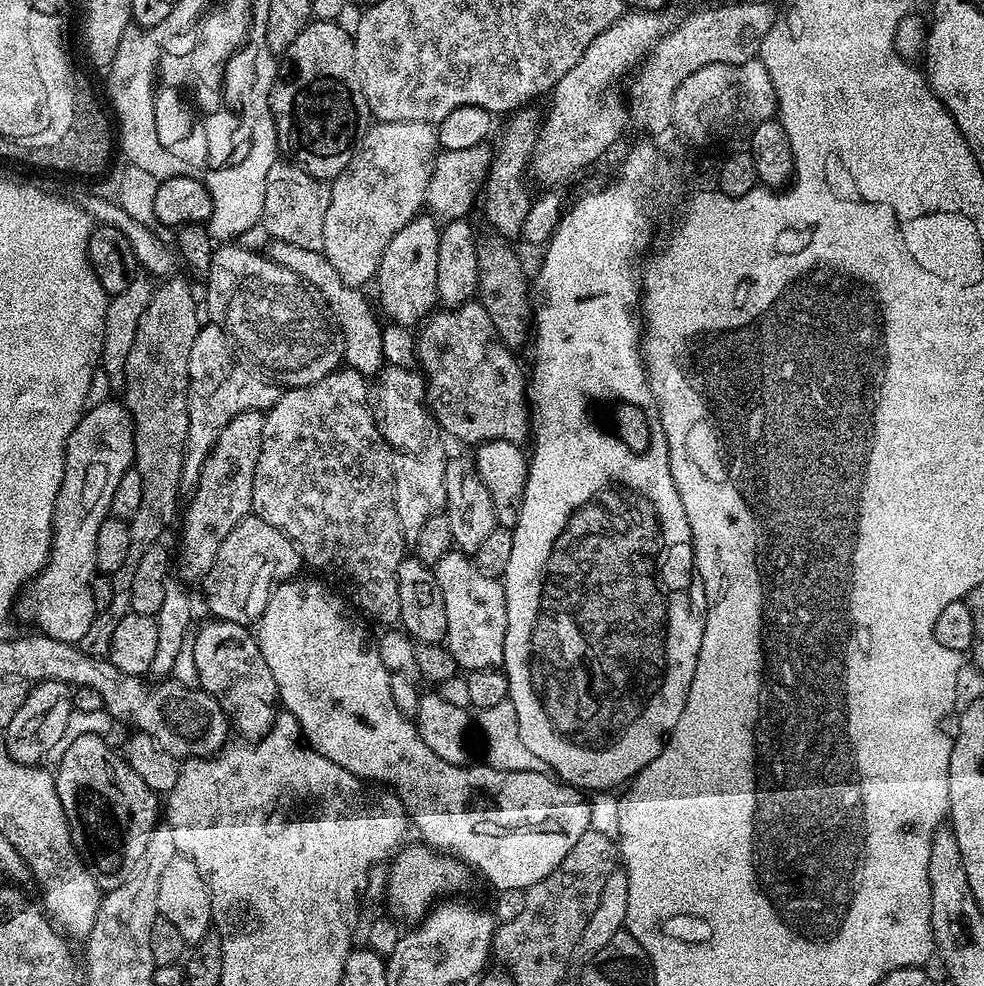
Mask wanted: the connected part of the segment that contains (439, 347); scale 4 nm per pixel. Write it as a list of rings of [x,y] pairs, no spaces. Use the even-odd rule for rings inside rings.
[[[478,302],[459,304],[457,308],[436,310],[419,325],[415,333],[416,358],[426,377],[426,399],[432,417],[440,426],[441,433],[453,436],[464,444],[479,446],[490,440],[505,440],[523,445],[530,436],[530,409],[526,399],[526,376],[520,373],[513,349],[502,342],[490,314]]]

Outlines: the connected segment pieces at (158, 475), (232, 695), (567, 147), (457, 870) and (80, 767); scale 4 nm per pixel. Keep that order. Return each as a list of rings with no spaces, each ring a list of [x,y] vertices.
[[[168,278],[161,288],[157,287],[134,334],[134,346],[126,360],[122,383],[124,396],[122,403],[132,416],[132,437],[134,438],[134,467],[142,474],[142,503],[138,514],[128,521],[132,549],[126,553],[126,562],[119,570],[110,573],[114,595],[110,606],[99,609],[90,622],[90,630],[82,634],[79,649],[87,656],[107,657],[110,638],[118,622],[132,611],[130,589],[134,583],[134,570],[138,561],[151,544],[161,543],[164,531],[178,520],[176,503],[182,493],[182,466],[184,449],[188,447],[188,371],[190,370],[190,350],[194,338],[198,338],[202,327],[192,288],[184,280]]]
[[[215,618],[209,621],[209,624],[195,629],[190,642],[199,687],[218,701],[231,727],[235,731],[237,728],[245,741],[260,740],[272,729],[272,722],[278,715],[274,674],[270,674],[270,666],[266,666],[266,658],[262,658],[262,650],[255,635],[245,625]]]
[[[632,10],[626,12],[602,34],[594,38],[594,42],[587,47],[582,58],[561,78],[550,93],[552,109],[543,121],[540,138],[536,143],[536,153],[532,156],[530,165],[531,175],[537,176],[544,186],[560,186],[563,180],[579,174],[583,168],[591,166],[595,160],[600,160],[616,144],[620,136],[620,108],[616,104],[600,104],[604,100],[604,91],[619,78],[623,72],[632,71],[646,58],[659,40],[671,31],[672,22],[665,15],[665,11],[642,12]]]
[[[423,842],[415,843],[401,847],[390,864],[392,873],[388,876],[389,910],[387,911],[400,922],[405,922],[404,920],[422,921],[432,911],[437,901],[451,897],[453,895],[451,892],[462,891],[468,884],[470,868],[463,860],[453,858],[448,854],[441,854]]]
[[[85,734],[80,738],[75,739],[71,743],[63,755],[60,763],[57,763],[54,768],[54,779],[56,782],[56,789],[58,790],[58,798],[62,802],[62,810],[66,814],[68,819],[68,829],[70,830],[70,838],[72,844],[76,847],[77,854],[80,855],[81,860],[84,861],[84,865],[88,867],[88,873],[94,878],[94,882],[100,887],[101,893],[112,892],[118,886],[122,886],[122,882],[126,882],[127,876],[130,874],[130,870],[134,870],[134,862],[138,862],[138,858],[142,858],[142,854],[146,850],[146,841],[149,840],[150,834],[155,830],[158,823],[158,817],[161,815],[162,804],[158,801],[157,793],[150,790],[150,786],[146,786],[146,782],[142,782],[142,778],[138,778],[138,774],[134,774],[134,770],[128,765],[127,760],[124,759],[123,755],[119,751],[116,752],[107,744],[108,741],[104,736],[96,736],[95,734]]]

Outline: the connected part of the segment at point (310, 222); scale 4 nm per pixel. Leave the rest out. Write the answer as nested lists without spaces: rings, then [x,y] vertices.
[[[278,162],[270,166],[270,174],[266,174],[266,198],[264,199],[264,214],[262,228],[269,232],[272,240],[290,242],[290,246],[302,246],[302,250],[324,250],[324,223],[326,210],[330,210],[331,187],[325,181],[314,178],[305,168],[295,162]]]

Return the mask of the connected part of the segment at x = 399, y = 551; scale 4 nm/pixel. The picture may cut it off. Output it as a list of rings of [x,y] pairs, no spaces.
[[[344,366],[330,373],[326,378],[316,379],[310,385],[295,387],[290,389],[289,392],[287,390],[281,391],[274,407],[264,412],[262,450],[258,450],[258,462],[254,466],[251,515],[257,516],[265,523],[269,523],[270,526],[274,526],[286,538],[292,540],[300,552],[303,563],[308,568],[310,566],[314,571],[321,572],[321,574],[316,574],[335,585],[357,609],[360,607],[370,619],[377,620],[380,624],[388,624],[384,626],[395,625],[400,618],[400,611],[398,610],[398,566],[406,559],[406,552],[404,552],[406,541],[404,533],[400,531],[398,514],[392,501],[392,458],[390,449],[387,440],[380,432],[380,427],[376,425],[376,416],[372,413],[369,381],[355,368]]]

